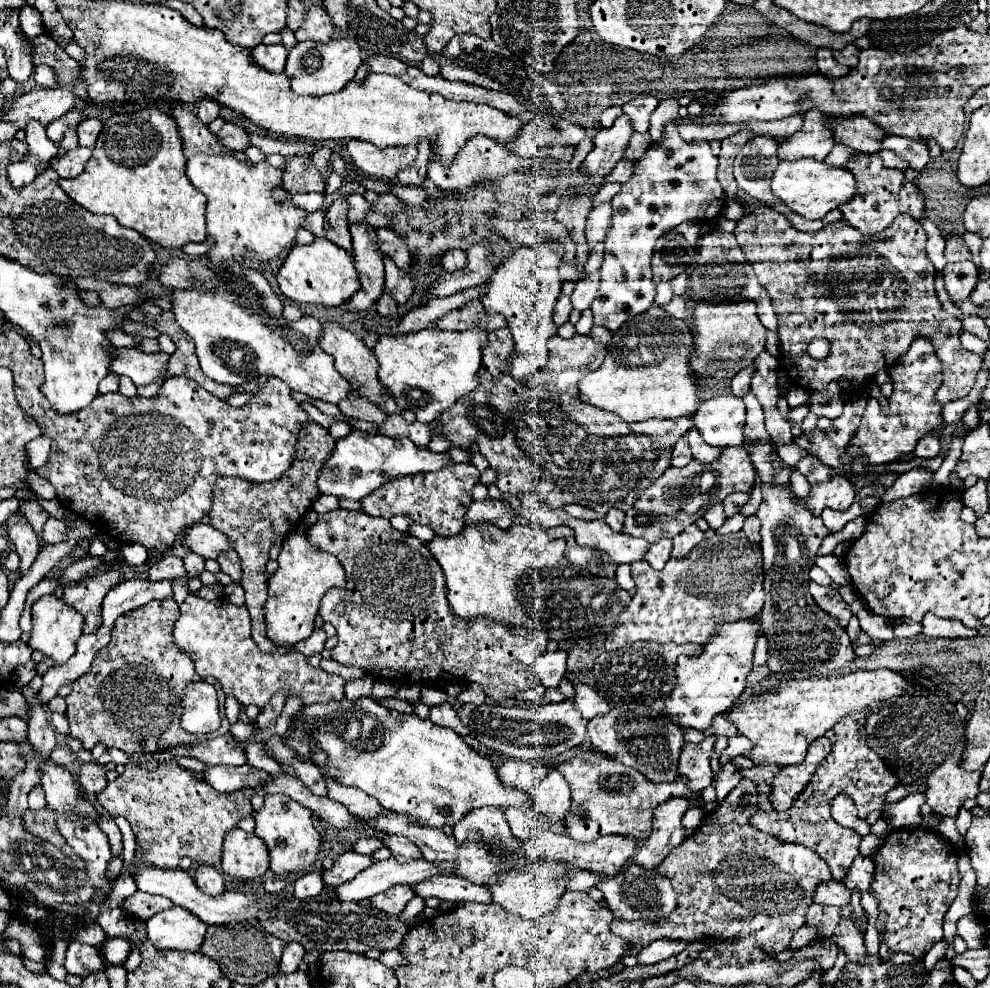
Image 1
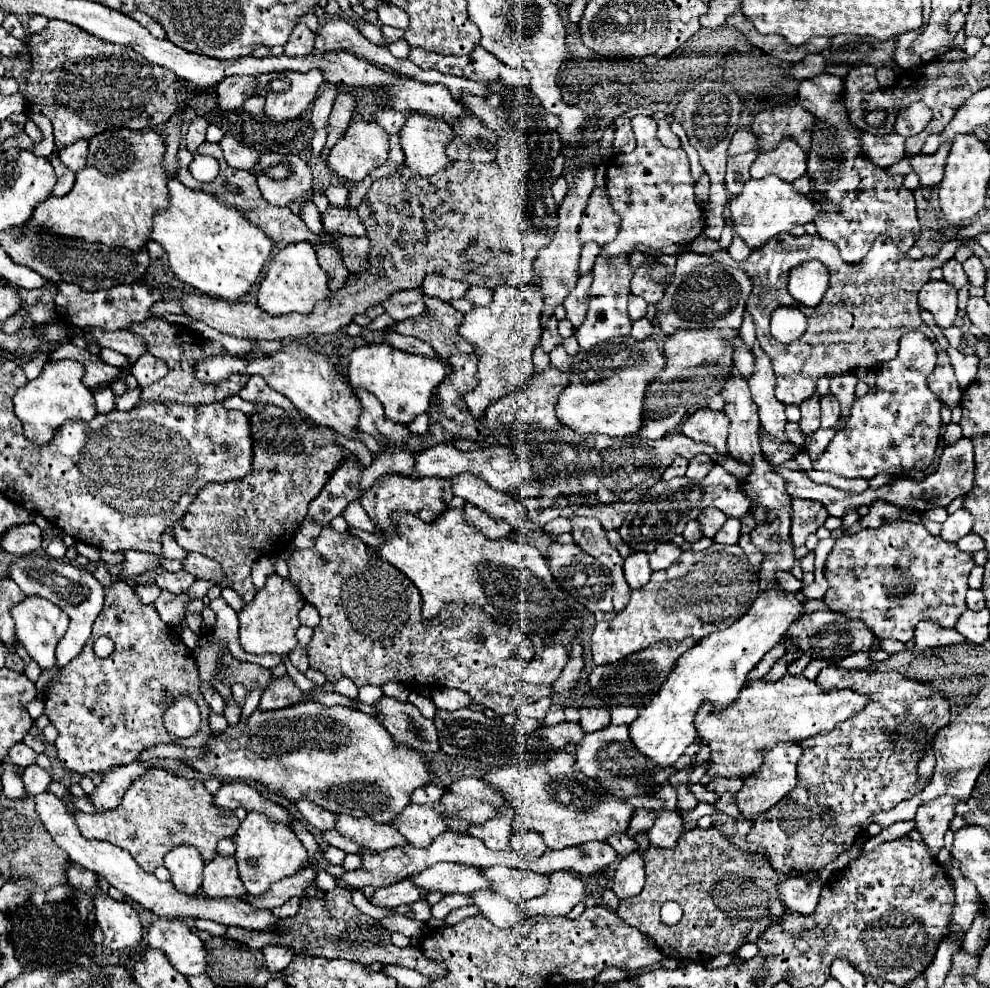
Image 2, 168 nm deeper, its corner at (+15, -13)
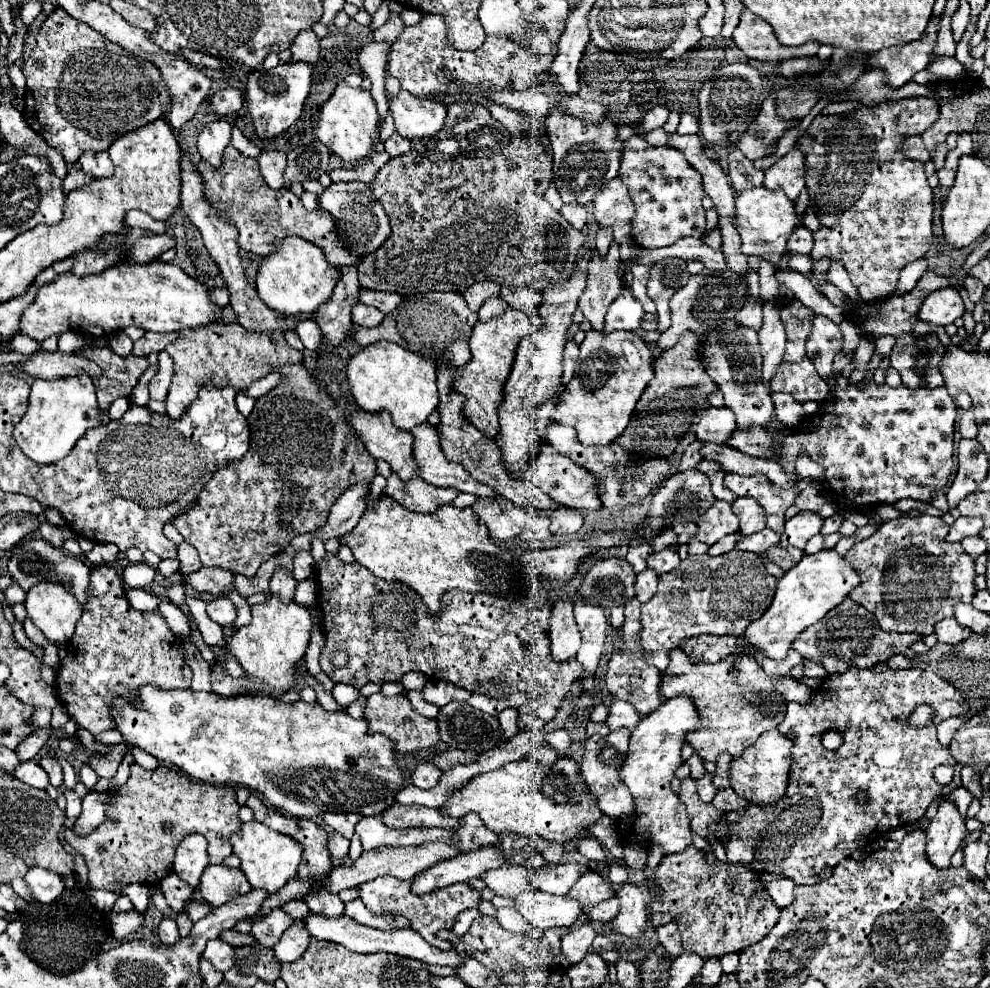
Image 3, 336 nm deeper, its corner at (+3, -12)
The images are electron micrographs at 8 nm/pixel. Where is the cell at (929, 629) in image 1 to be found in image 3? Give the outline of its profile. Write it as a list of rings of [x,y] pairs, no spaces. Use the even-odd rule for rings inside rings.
[[[950,617],[950,619],[938,621],[934,625],[934,633],[940,643],[960,643],[972,635],[972,629],[960,625],[954,617]]]

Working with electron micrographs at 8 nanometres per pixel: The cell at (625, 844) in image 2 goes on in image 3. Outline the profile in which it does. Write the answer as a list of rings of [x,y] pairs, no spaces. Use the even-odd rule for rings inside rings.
[[[696,847],[664,855],[656,867],[656,879],[648,881],[650,891],[662,889],[662,901],[652,903],[650,919],[654,927],[674,921],[682,935],[684,949],[696,951],[702,959],[720,959],[728,953],[740,953],[748,945],[762,941],[780,915],[780,909],[768,901],[764,889],[756,889],[752,881],[756,881],[756,875],[740,865],[724,865],[718,861],[716,869],[712,869],[704,853]]]

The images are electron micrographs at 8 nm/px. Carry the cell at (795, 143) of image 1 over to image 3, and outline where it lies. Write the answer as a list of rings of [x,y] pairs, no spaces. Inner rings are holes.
[[[798,149],[780,157],[764,175],[764,187],[782,189],[790,201],[796,201],[804,189],[804,155]]]

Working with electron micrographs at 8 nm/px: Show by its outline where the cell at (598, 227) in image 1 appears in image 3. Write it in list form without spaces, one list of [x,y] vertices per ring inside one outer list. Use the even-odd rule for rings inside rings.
[[[620,177],[604,183],[600,191],[594,195],[594,217],[598,225],[612,227],[614,239],[622,245],[632,240],[631,220],[634,216],[634,205],[628,195],[626,185]]]

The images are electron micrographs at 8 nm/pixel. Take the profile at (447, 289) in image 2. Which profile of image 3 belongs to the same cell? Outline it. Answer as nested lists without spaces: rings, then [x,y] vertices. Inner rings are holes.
[[[476,283],[468,291],[464,291],[462,295],[464,295],[468,307],[472,311],[478,311],[486,299],[500,297],[500,285],[496,285],[496,283]]]

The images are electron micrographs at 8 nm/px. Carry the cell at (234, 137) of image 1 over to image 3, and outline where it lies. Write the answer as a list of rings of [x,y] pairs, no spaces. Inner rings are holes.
[[[264,151],[258,157],[260,163],[260,171],[264,181],[272,187],[272,189],[282,189],[286,187],[284,183],[284,169],[286,169],[286,153],[282,151]]]

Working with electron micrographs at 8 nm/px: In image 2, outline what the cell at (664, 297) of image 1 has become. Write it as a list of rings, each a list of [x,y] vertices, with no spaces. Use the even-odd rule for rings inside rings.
[[[632,296],[630,302],[628,302],[628,314],[630,314],[630,318],[632,318],[632,320],[642,318],[642,314],[646,314],[646,306],[648,306],[648,304],[646,304],[642,298]]]

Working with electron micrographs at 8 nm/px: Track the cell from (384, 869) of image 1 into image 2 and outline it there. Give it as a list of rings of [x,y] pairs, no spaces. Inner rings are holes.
[[[436,864],[410,880],[426,892],[442,892],[444,896],[452,892],[470,894],[472,890],[488,888],[488,882],[480,878],[480,868],[464,864]]]

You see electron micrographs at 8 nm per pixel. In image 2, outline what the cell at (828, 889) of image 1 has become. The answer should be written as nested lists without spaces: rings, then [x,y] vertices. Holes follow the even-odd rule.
[[[852,846],[852,850],[848,854],[842,854],[836,862],[832,862],[822,869],[819,873],[819,879],[814,882],[806,882],[802,878],[790,878],[784,880],[780,884],[780,896],[784,898],[784,904],[792,910],[798,912],[802,916],[814,914],[818,900],[820,900],[820,890],[833,878],[842,868],[846,866],[846,862],[850,858],[854,858],[858,854],[858,846]]]

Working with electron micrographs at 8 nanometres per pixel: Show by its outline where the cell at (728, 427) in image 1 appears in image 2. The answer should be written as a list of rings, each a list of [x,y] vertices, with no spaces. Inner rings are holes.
[[[700,408],[692,412],[682,422],[682,434],[690,436],[694,442],[704,442],[716,448],[720,454],[726,454],[726,436],[728,436],[728,416],[710,408]]]

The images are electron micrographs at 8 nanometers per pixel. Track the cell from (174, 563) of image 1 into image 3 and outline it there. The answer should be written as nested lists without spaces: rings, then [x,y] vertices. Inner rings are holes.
[[[200,569],[198,573],[192,573],[192,577],[184,577],[186,583],[190,583],[196,591],[208,591],[212,595],[228,595],[234,591],[234,573],[224,569]]]

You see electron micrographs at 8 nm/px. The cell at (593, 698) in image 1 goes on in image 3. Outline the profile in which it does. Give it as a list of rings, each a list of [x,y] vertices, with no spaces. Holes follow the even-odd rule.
[[[620,699],[612,701],[610,715],[608,715],[608,721],[606,721],[610,731],[622,729],[622,727],[626,727],[628,731],[634,731],[638,721],[640,721],[640,715],[636,713],[636,709],[632,709],[632,705],[628,705],[626,701],[620,701]]]

